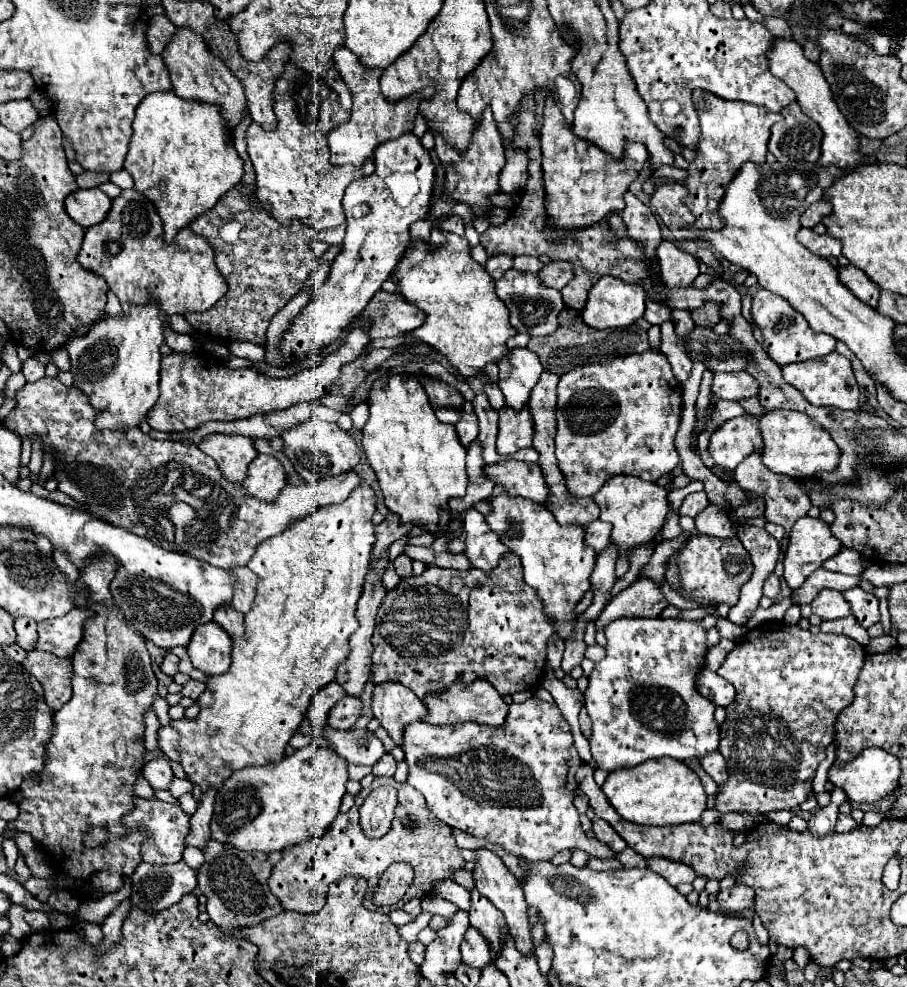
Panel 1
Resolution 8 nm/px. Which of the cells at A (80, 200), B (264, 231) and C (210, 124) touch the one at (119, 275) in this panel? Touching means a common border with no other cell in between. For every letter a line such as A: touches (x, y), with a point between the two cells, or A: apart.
A: touches (103, 219)
B: touches (217, 270)
C: touches (159, 217)

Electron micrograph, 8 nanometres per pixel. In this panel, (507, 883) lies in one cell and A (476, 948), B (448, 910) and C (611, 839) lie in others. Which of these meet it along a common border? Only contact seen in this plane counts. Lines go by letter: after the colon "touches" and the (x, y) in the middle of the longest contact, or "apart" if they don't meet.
A: apart
B: apart
C: apart

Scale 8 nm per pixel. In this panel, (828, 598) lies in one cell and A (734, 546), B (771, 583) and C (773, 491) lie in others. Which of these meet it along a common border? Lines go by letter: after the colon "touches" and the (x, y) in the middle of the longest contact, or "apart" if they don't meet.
A: apart
B: apart
C: apart

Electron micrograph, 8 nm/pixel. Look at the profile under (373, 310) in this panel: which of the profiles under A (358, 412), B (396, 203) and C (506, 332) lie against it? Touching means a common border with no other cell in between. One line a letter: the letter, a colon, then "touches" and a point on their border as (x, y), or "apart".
A: apart
B: touches (366, 306)
C: touches (417, 308)

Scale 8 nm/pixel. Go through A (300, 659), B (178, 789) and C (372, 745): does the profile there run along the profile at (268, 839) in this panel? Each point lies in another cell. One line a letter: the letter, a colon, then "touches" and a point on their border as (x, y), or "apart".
A: touches (246, 766)
B: apart
C: touches (341, 756)

